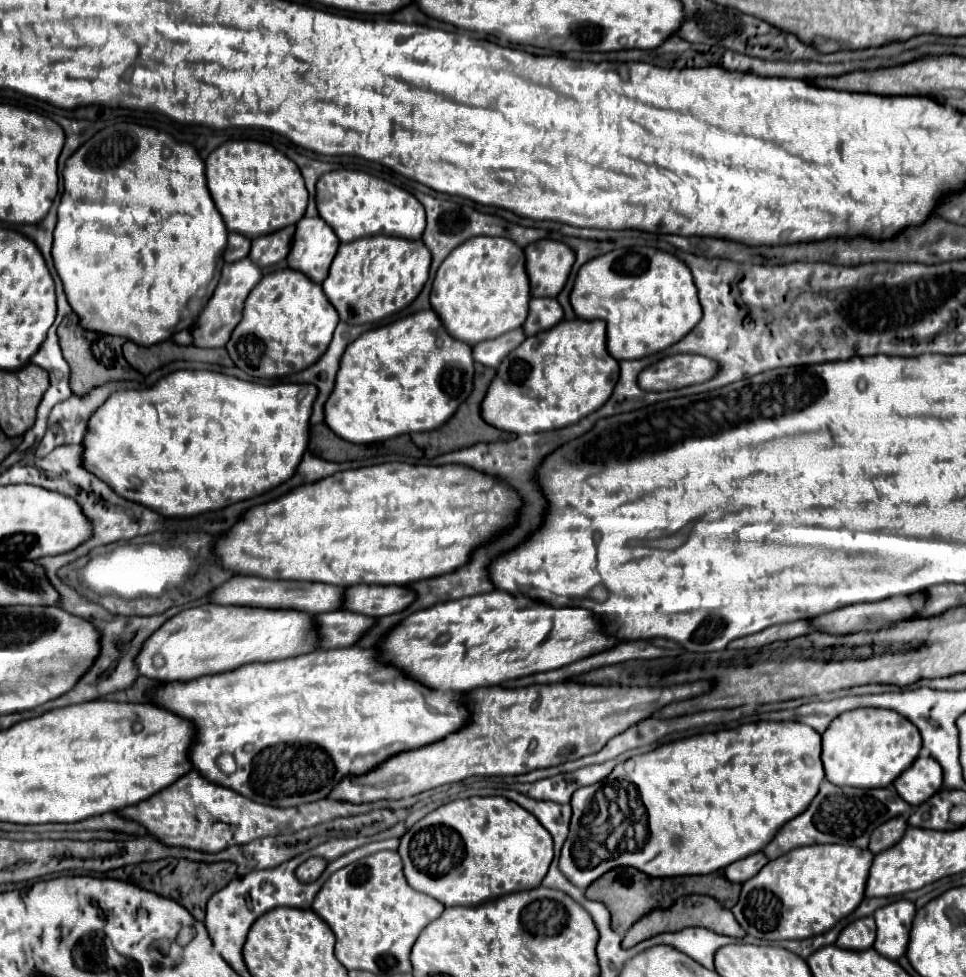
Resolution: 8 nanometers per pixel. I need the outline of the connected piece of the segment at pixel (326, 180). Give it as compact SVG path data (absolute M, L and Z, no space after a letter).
M331 171L317 181L317 211L331 229L337 233L339 241L349 243L367 235L397 235L405 239L421 239L425 229L423 205L401 191L393 183L379 177L371 177L361 171Z

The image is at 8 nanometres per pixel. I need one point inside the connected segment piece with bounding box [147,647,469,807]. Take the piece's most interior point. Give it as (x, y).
(308, 721)

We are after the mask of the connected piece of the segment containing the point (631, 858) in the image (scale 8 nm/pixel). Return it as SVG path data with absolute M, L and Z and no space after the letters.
M759 721L759 723L747 723L741 725L741 729L727 729L727 731L717 731L717 733L703 733L703 735L693 735L689 739L665 743L645 755L635 755L629 761L619 763L615 771L601 781L599 785L589 785L577 789L571 799L573 807L573 817L571 817L571 827L569 827L569 837L561 849L561 859L559 859L559 869L561 873L579 889L587 889L603 871L609 871L613 867L629 865L635 869L641 869L643 873L651 877L677 877L677 875L707 875L717 869L723 869L731 865L737 859L743 859L747 855L753 855L761 851L773 837L775 833L793 817L803 813L817 795L819 785L823 781L823 765L821 765L821 735L815 729L809 729L809 725L793 723L793 721Z

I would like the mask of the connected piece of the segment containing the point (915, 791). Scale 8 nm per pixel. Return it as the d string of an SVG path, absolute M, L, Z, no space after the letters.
M917 757L915 763L893 783L909 805L921 805L941 789L943 771L933 757Z

